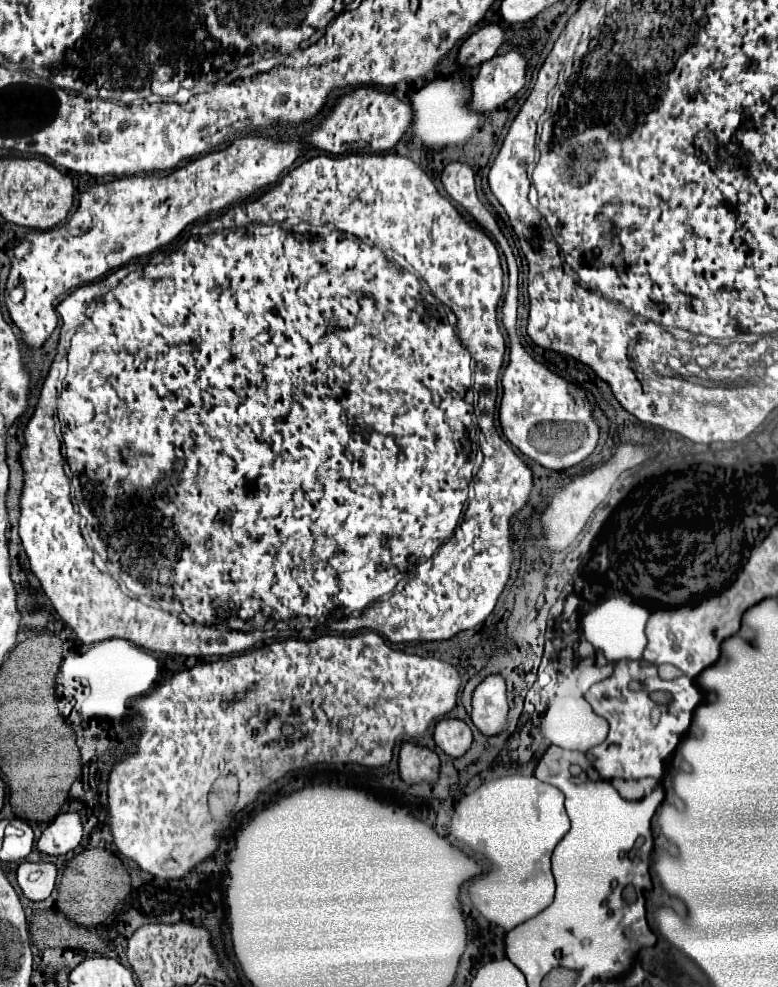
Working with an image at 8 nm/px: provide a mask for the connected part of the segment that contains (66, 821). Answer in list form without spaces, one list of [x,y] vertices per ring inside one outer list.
[[[60,813],[40,835],[36,847],[40,853],[58,857],[76,849],[82,839],[82,821],[78,813]]]

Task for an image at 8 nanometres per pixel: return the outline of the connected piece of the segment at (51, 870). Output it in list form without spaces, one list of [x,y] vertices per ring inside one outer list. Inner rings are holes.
[[[20,863],[16,881],[30,901],[44,901],[56,885],[56,867],[52,863]]]

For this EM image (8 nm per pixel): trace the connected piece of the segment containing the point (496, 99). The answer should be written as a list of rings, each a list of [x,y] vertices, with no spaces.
[[[518,51],[494,55],[482,63],[478,75],[472,79],[472,97],[468,107],[478,113],[488,113],[502,107],[512,95],[524,87],[526,57]]]

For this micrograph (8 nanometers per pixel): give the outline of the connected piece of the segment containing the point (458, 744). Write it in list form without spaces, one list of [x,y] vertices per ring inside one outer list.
[[[440,719],[434,727],[434,741],[450,757],[462,757],[472,745],[472,731],[462,719]]]

